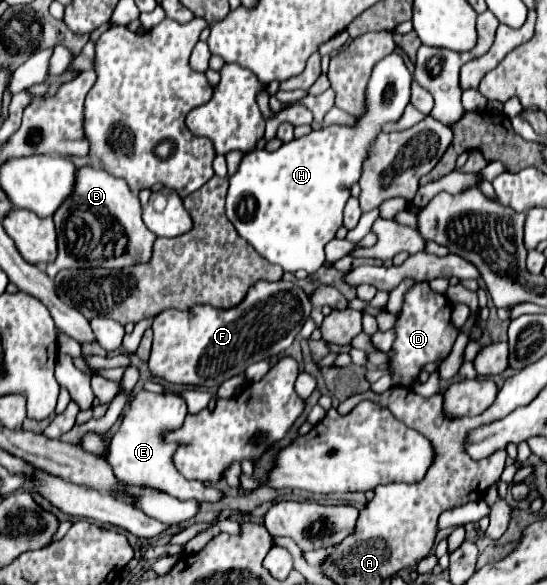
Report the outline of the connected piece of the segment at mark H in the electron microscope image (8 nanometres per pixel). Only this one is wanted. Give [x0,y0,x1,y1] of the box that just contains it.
[225,52,411,274]

